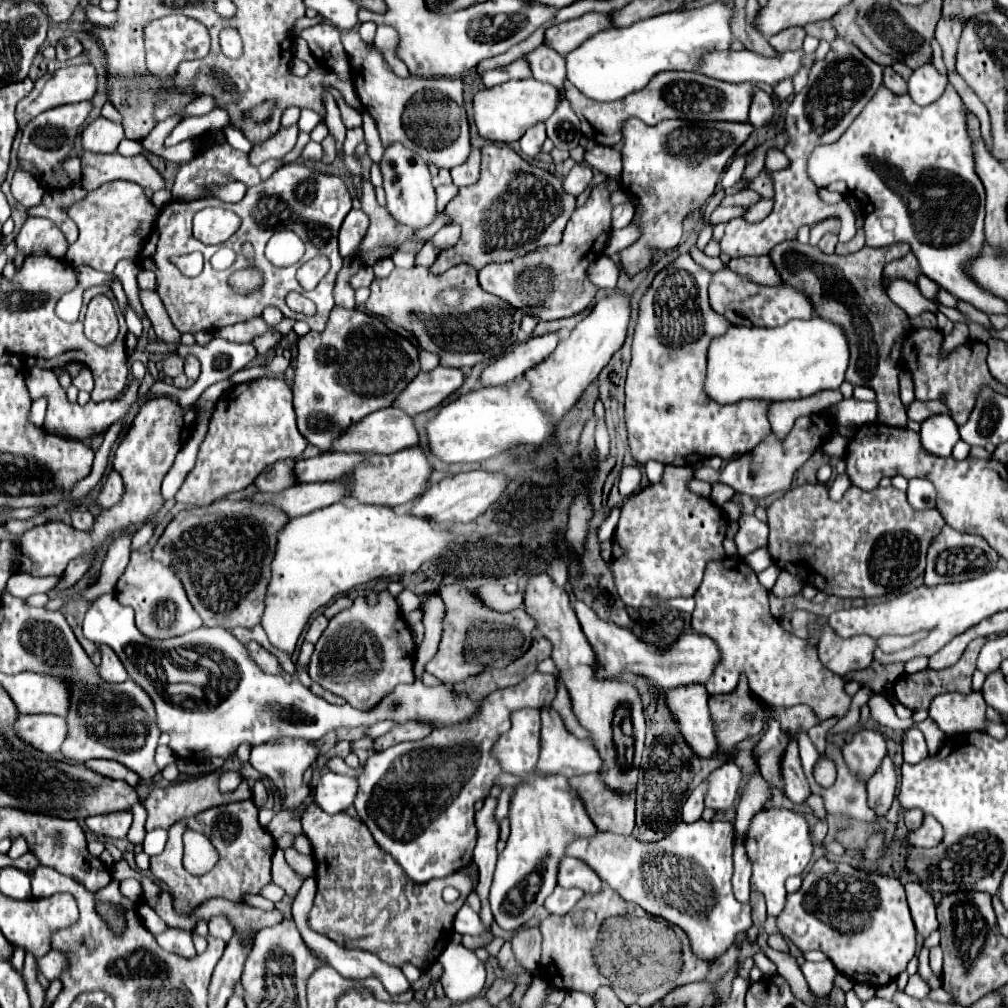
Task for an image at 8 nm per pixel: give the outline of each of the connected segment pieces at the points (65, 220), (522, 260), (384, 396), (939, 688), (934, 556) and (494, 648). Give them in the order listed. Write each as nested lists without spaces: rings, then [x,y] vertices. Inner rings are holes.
[[[70,187],[70,189],[46,189],[44,197],[42,197],[42,203],[36,205],[36,207],[30,207],[26,213],[28,217],[46,217],[50,221],[54,221],[62,233],[66,235],[68,243],[74,243],[78,239],[78,227],[76,223],[68,217],[66,209],[76,203],[76,201],[82,201],[86,197],[86,191],[84,189],[78,189],[78,187]]]
[[[616,181],[596,185],[588,201],[572,213],[564,229],[562,241],[558,245],[542,247],[538,251],[532,251],[530,255],[512,259],[508,263],[492,263],[492,265],[482,267],[478,271],[480,287],[512,303],[514,307],[522,309],[526,315],[534,315],[540,321],[562,319],[562,317],[570,317],[584,311],[592,303],[598,291],[588,281],[586,269],[588,269],[588,263],[600,257],[604,243],[608,241],[610,215],[612,215],[610,193],[616,189],[618,189]]]
[[[334,307],[330,313],[330,321],[324,331],[310,331],[300,337],[298,343],[298,367],[294,371],[294,411],[296,425],[302,437],[316,445],[320,451],[328,451],[332,439],[336,439],[346,427],[360,421],[368,413],[390,407],[392,399],[418,375],[418,349],[404,337],[392,333],[380,319],[358,311]]]
[[[980,637],[980,639],[974,639],[974,641],[966,647],[966,651],[964,651],[964,655],[960,657],[960,661],[958,661],[956,665],[952,665],[952,667],[938,669],[938,671],[936,671],[936,669],[924,669],[924,671],[920,671],[920,673],[912,673],[912,675],[898,677],[896,683],[894,683],[894,695],[896,695],[896,699],[898,699],[904,707],[916,711],[916,709],[928,709],[928,707],[930,707],[930,701],[932,701],[936,695],[942,695],[942,693],[948,693],[948,691],[972,693],[972,673],[976,671],[976,659],[978,659],[978,653],[980,653],[984,641],[986,641],[986,639],[982,639],[982,637]]]
[[[946,525],[928,549],[928,565],[926,565],[926,573],[924,573],[924,585],[932,587],[938,583],[960,583],[960,581],[976,579],[976,577],[984,575],[986,571],[992,571],[996,567],[998,559],[1000,559],[998,553],[980,535],[958,533]]]
[[[442,587],[442,599],[446,603],[444,635],[434,659],[426,665],[426,671],[440,681],[454,685],[472,675],[488,669],[502,669],[516,661],[532,643],[534,619],[528,619],[526,611],[514,609],[512,613],[496,613],[486,609],[464,587]]]

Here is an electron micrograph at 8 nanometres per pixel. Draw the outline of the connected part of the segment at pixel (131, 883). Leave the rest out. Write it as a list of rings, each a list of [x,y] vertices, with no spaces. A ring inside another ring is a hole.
[[[126,879],[120,883],[120,891],[131,901],[138,901],[142,896],[142,887],[136,879]]]

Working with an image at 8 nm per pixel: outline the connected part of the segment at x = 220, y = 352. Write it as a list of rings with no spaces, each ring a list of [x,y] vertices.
[[[214,337],[206,347],[192,345],[192,347],[182,347],[180,351],[182,351],[180,355],[196,355],[196,357],[202,361],[202,373],[200,373],[200,379],[198,379],[192,387],[188,387],[188,389],[178,389],[173,385],[164,383],[162,380],[158,380],[152,385],[149,392],[153,396],[176,396],[178,397],[178,403],[180,403],[182,407],[190,407],[190,405],[194,405],[196,399],[202,395],[202,391],[206,391],[212,383],[232,377],[236,371],[240,371],[240,369],[244,369],[248,363],[252,363],[252,361],[256,359],[256,355],[258,355],[252,343],[226,343],[224,339],[218,339],[218,337]]]

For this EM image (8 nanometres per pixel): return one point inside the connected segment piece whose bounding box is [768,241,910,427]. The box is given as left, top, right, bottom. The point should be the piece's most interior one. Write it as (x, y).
(848, 291)

